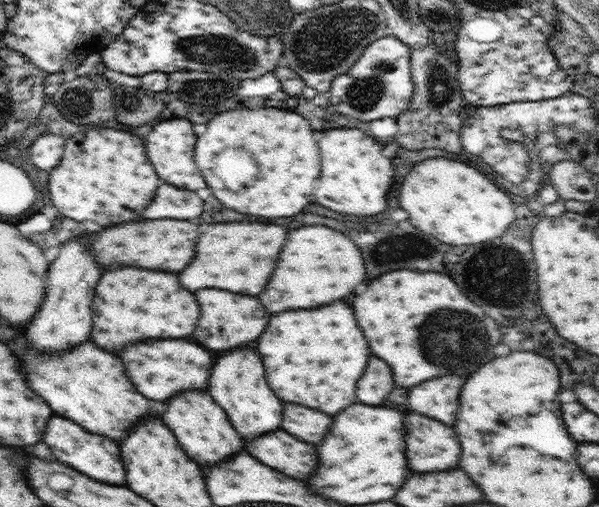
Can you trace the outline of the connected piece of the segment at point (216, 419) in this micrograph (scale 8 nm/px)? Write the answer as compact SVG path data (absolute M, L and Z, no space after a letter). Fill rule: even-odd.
M188 390L184 394L174 396L172 400L168 400L166 412L162 416L162 420L166 422L166 426L176 434L180 446L186 450L186 454L190 458L194 458L204 470L206 466L214 466L222 460L230 456L234 456L236 452L242 450L242 438L240 434L232 428L226 412L212 400L210 394L206 394L206 390Z

